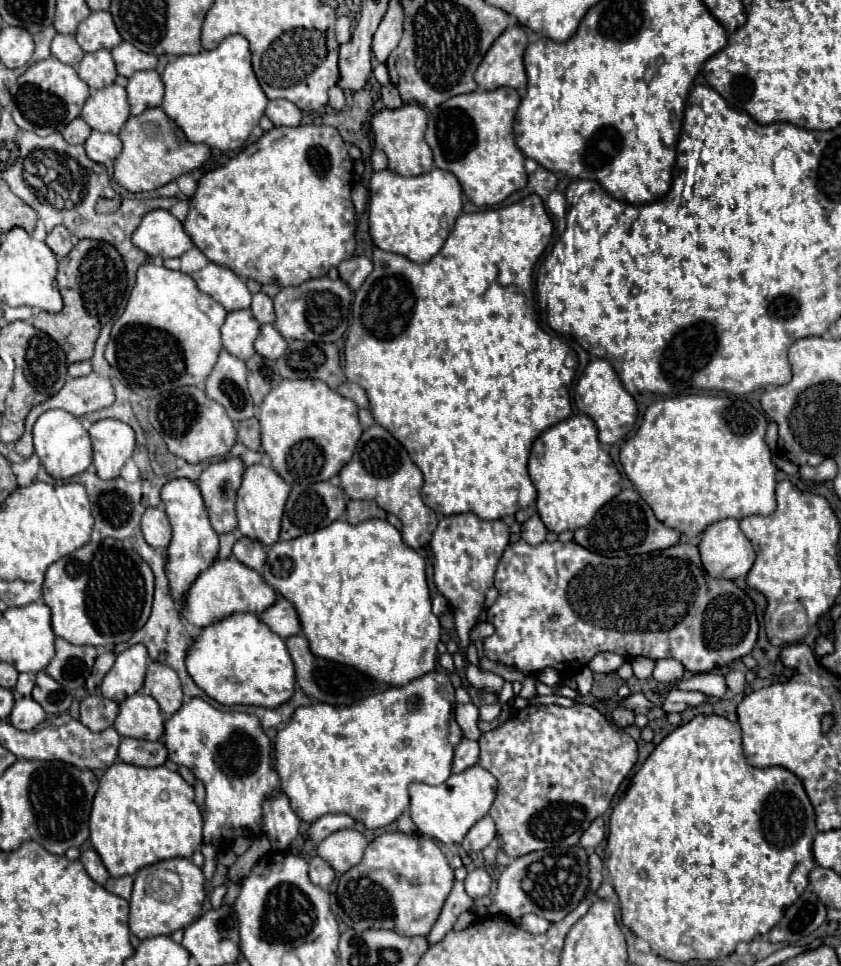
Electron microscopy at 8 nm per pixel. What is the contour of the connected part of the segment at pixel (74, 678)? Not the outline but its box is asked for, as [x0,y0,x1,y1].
[46,638,98,692]

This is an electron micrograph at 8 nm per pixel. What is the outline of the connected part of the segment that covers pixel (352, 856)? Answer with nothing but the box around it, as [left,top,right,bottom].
[316,828,368,874]

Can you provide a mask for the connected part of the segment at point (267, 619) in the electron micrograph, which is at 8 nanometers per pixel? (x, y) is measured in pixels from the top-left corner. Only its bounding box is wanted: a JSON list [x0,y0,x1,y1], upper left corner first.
[262,598,300,638]

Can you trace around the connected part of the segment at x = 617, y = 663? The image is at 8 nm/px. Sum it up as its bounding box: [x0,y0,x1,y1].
[588,652,626,674]

